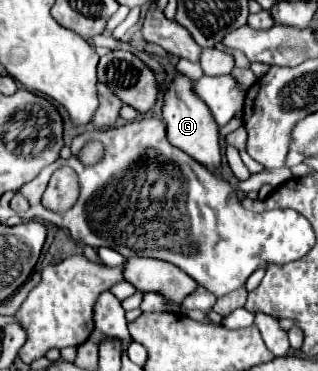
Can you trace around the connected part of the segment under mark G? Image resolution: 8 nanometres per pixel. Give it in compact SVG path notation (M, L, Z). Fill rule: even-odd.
M177 73L173 83L169 83L169 87L165 89L163 121L167 123L167 139L171 145L179 147L181 151L189 153L199 163L209 167L211 171L215 171L215 167L221 161L219 127L217 127L213 115L209 115L209 107L205 107L205 103L201 103L201 99L197 99L197 95L193 95L193 81L189 77L185 77L183 73Z

